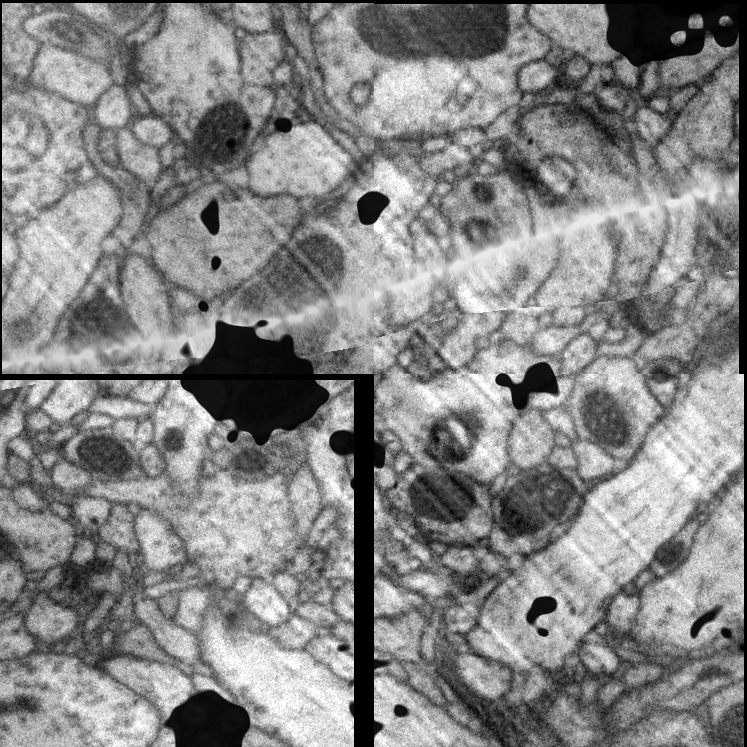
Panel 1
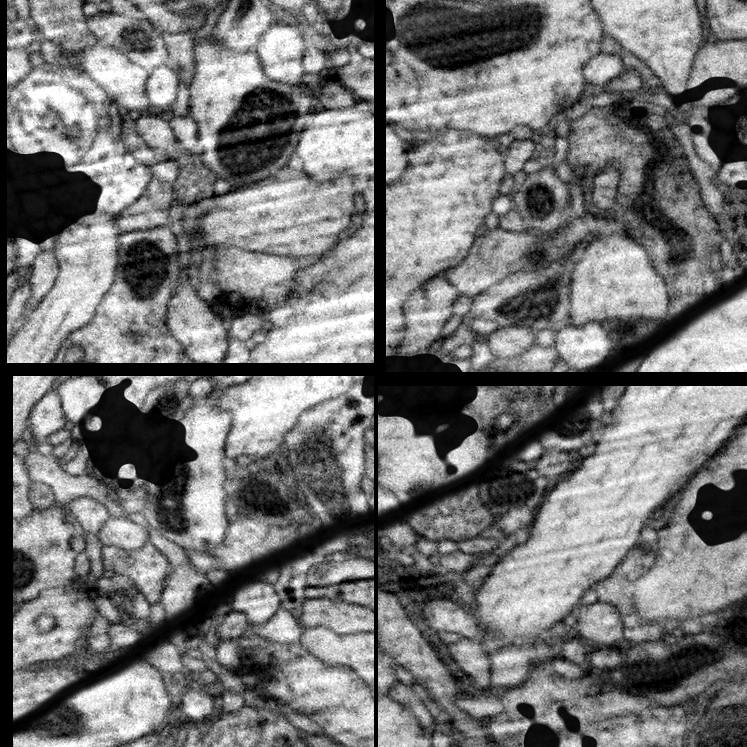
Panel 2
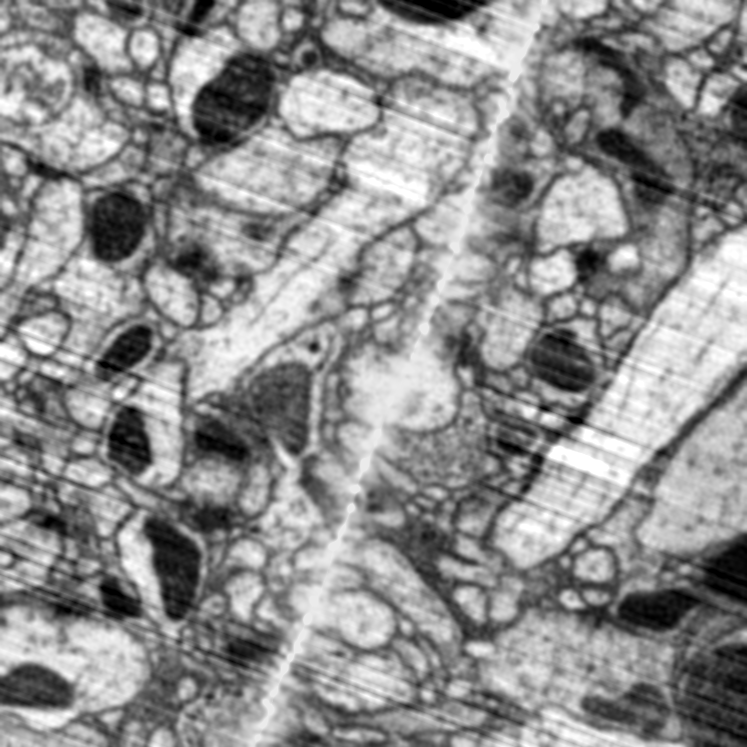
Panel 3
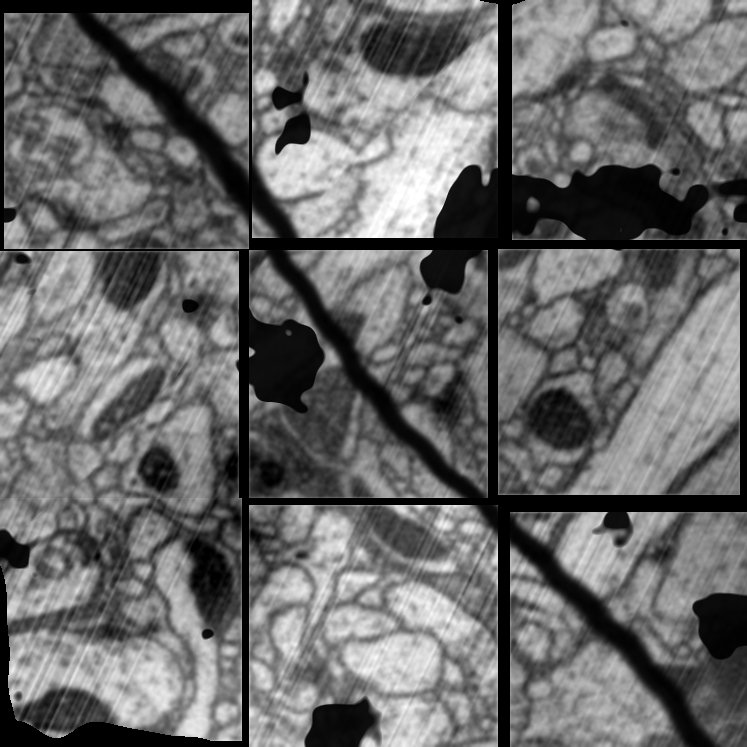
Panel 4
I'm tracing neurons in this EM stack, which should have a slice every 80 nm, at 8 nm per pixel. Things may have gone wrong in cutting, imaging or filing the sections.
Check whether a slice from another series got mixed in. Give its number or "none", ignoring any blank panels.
none

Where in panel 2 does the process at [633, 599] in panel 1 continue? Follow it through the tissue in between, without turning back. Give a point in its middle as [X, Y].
[601, 624]

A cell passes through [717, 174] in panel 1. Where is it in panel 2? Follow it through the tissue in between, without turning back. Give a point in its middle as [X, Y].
[740, 169]

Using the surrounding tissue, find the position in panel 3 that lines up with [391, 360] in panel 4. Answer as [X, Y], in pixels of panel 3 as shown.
[396, 315]

